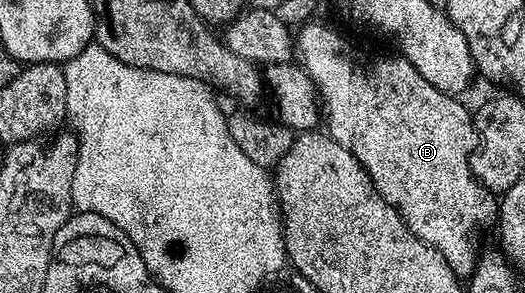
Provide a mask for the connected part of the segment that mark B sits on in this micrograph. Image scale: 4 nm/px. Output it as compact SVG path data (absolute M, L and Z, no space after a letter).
M309 20L301 25L298 33L295 35L294 42L298 47L299 65L305 73L309 74L313 82L316 83L318 98L322 103L322 114L326 119L326 132L335 142L342 144L342 148L349 150L358 160L358 164L362 164L362 168L370 176L370 180L374 184L376 191L384 197L386 204L390 204L396 209L398 216L402 216L406 228L410 228L410 232L414 232L414 236L418 236L425 244L433 246L438 252L442 252L446 264L450 264L450 268L457 276L471 275L472 270L476 267L476 260L478 257L478 249L476 250L476 233L479 232L480 226L486 225L491 218L493 221L498 214L497 195L493 193L493 191L487 190L487 188L472 175L472 154L476 150L476 143L478 141L473 111L471 109L467 110L467 108L459 102L461 101L459 97L444 94L442 91L439 91L438 88L434 88L434 85L424 80L417 68L414 68L414 65L410 64L406 58L401 56L394 56L394 58L371 58L370 55L363 54L360 50L355 50L334 27L327 26L324 22L316 21L317 20Z

